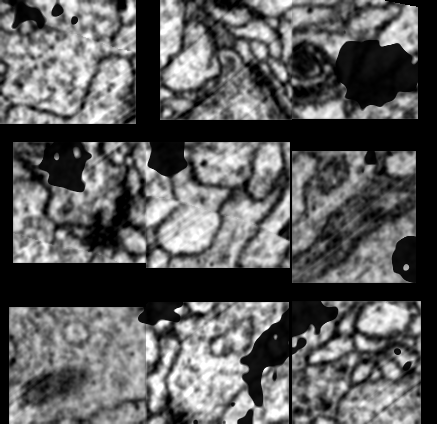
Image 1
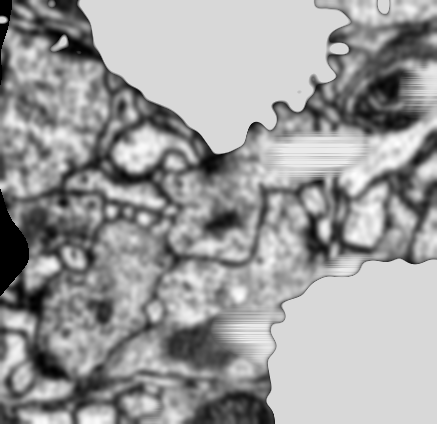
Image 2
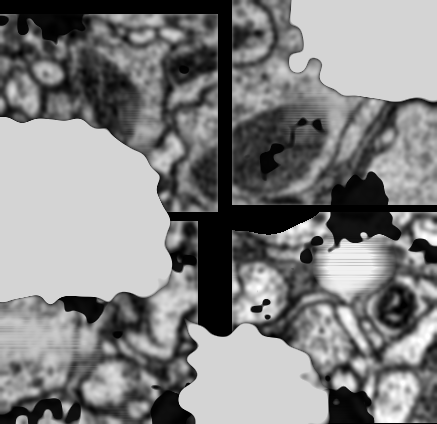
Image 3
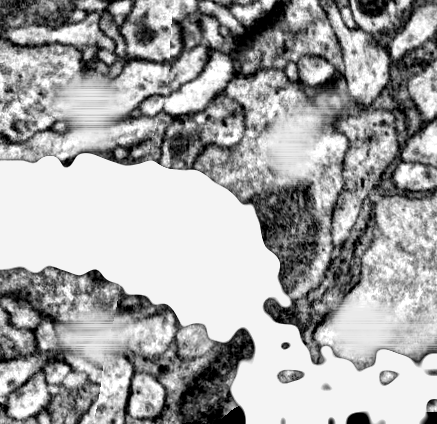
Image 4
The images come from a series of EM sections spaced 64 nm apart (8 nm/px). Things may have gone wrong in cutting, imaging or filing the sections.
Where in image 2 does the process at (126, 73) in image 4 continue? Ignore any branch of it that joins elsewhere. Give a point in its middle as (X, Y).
(138, 153)

